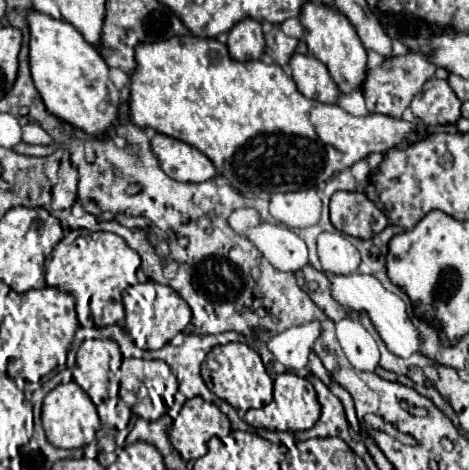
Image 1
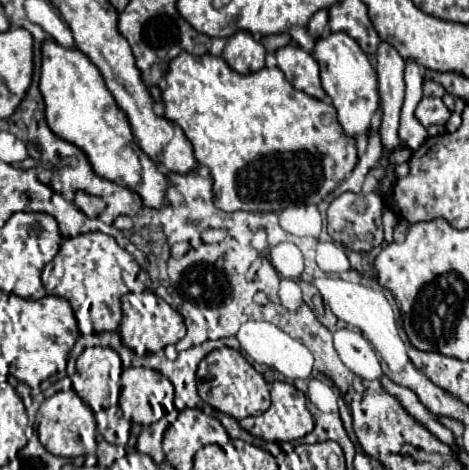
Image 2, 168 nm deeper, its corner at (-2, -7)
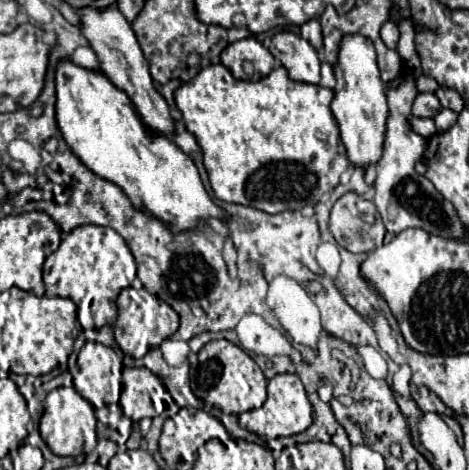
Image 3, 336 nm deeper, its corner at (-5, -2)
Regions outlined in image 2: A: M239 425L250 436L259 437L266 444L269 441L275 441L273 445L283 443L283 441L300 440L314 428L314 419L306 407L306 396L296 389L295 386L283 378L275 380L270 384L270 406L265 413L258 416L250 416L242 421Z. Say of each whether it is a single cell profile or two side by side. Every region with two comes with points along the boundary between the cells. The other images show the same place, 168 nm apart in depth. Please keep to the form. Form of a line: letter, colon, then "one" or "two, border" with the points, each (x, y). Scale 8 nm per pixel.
A: one

